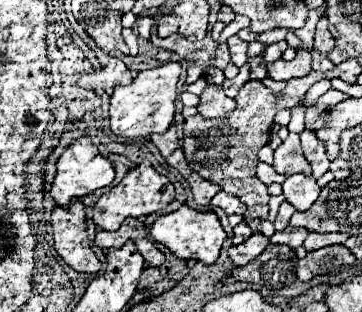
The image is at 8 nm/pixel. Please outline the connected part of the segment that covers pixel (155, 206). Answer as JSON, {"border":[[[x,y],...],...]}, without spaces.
{"border":[[[144,161],[136,169],[128,171],[128,175],[118,185],[114,185],[108,193],[104,193],[98,199],[96,207],[92,209],[92,219],[100,229],[116,231],[126,217],[142,217],[142,215],[160,213],[168,203],[174,201],[174,195],[176,195],[174,185],[168,181],[168,177],[156,173],[150,161]]]}

